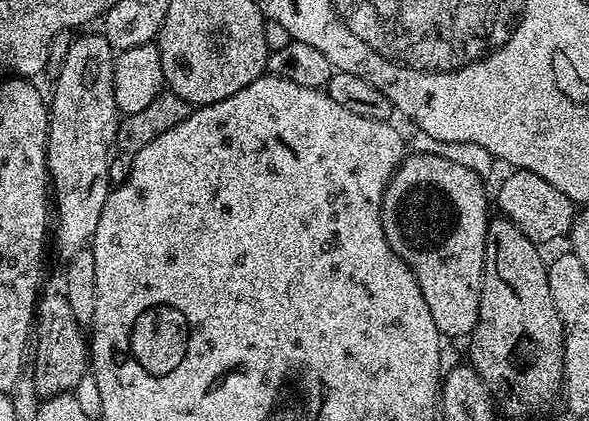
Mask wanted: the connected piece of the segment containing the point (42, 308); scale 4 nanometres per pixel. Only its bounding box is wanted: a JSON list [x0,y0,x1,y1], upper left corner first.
[32,292,88,398]

